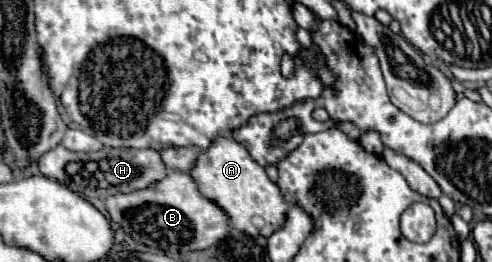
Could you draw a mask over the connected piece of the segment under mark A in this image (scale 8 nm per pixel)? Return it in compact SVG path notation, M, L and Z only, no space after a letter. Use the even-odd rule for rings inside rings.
M215 137L215 141L199 153L189 175L197 183L199 193L227 213L231 227L235 229L253 237L257 237L257 233L269 237L285 223L285 215L291 205L281 197L279 187L269 181L265 169L257 165L249 157L247 149L231 137Z

